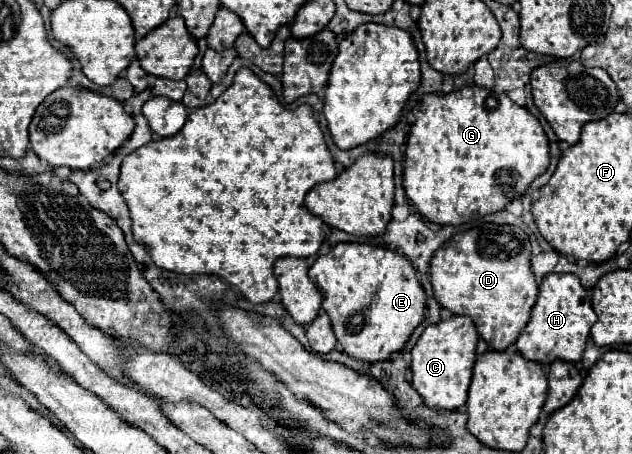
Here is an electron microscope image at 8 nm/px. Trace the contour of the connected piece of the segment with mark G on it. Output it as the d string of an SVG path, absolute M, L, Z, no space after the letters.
M469 85L451 93L425 93L411 113L415 121L405 145L403 187L413 207L433 223L461 225L479 211L489 215L505 209L549 165L549 143L539 119L515 105L503 91Z

